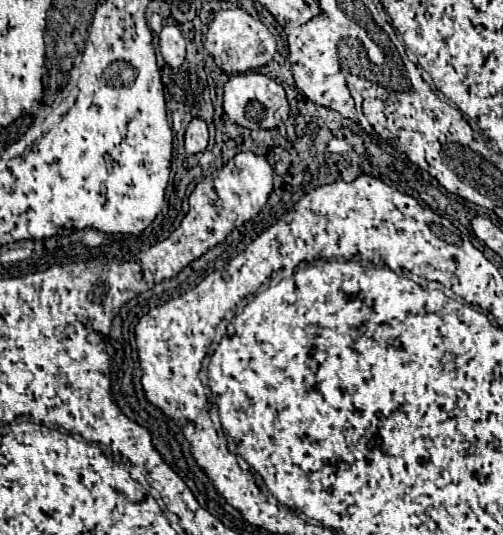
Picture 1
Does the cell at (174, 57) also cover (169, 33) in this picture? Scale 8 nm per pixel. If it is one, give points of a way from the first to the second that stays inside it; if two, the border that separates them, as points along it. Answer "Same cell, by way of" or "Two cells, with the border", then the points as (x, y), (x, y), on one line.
Same cell, by way of (171, 45)

